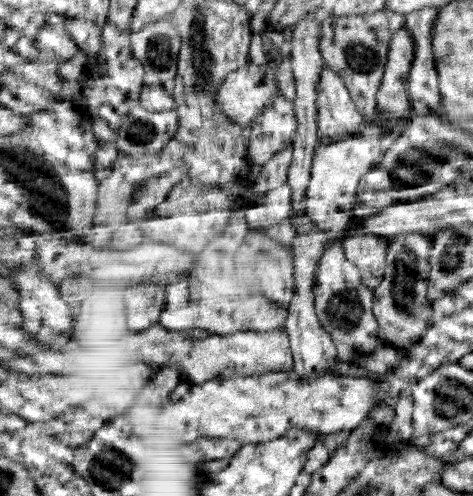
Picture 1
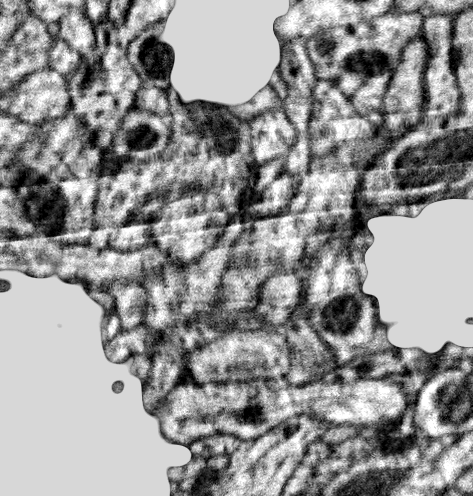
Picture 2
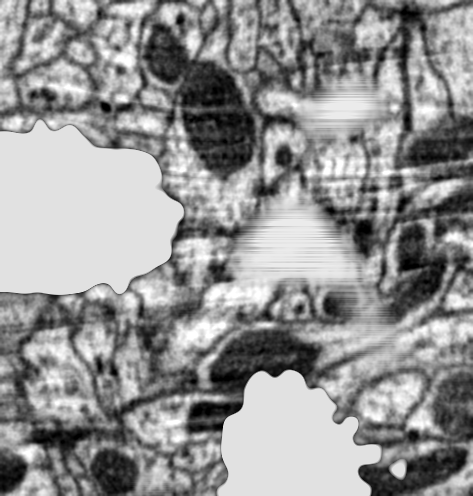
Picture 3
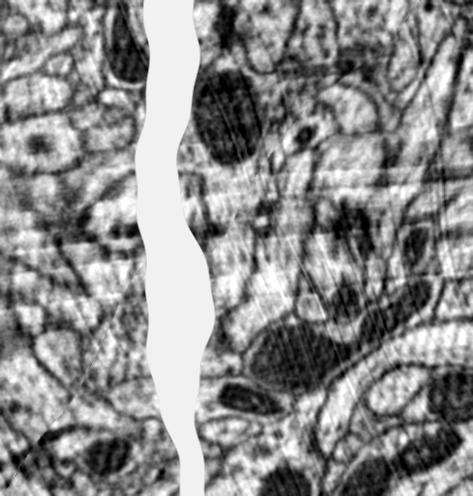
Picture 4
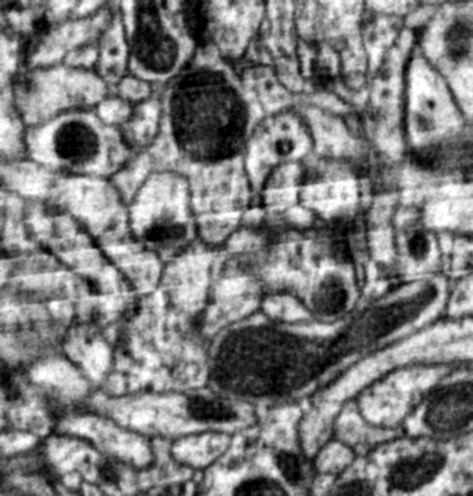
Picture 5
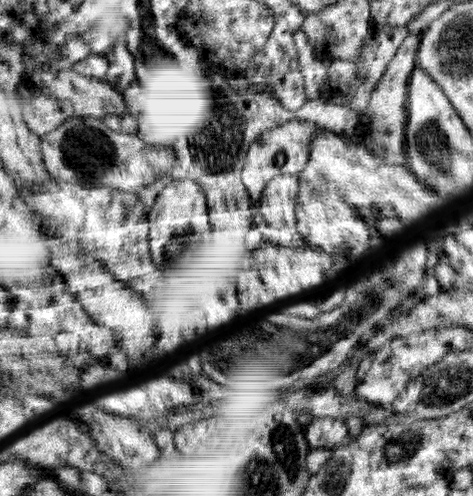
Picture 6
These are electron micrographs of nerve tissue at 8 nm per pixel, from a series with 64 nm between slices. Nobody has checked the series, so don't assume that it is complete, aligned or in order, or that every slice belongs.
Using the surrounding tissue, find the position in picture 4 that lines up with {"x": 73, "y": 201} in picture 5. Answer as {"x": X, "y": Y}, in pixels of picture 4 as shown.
{"x": 24, "y": 198}

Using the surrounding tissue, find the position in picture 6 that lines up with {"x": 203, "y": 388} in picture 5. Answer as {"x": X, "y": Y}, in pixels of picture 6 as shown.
{"x": 196, "y": 369}

